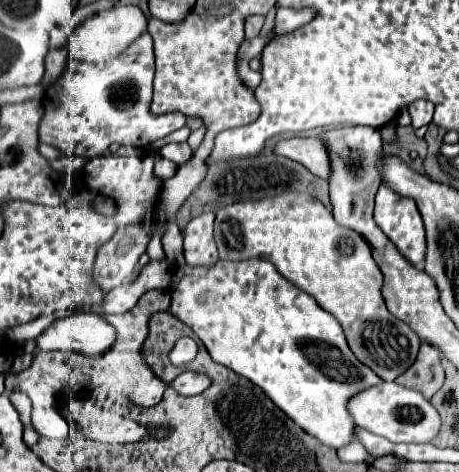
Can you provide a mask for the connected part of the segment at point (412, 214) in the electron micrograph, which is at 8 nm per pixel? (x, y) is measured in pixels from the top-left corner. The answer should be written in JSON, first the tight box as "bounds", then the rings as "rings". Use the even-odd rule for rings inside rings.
{"bounds":[374,184,424,264],"rings":[[[382,184],[376,194],[374,220],[410,264],[418,264],[420,260],[424,260],[424,224],[412,198],[404,198]]]}

